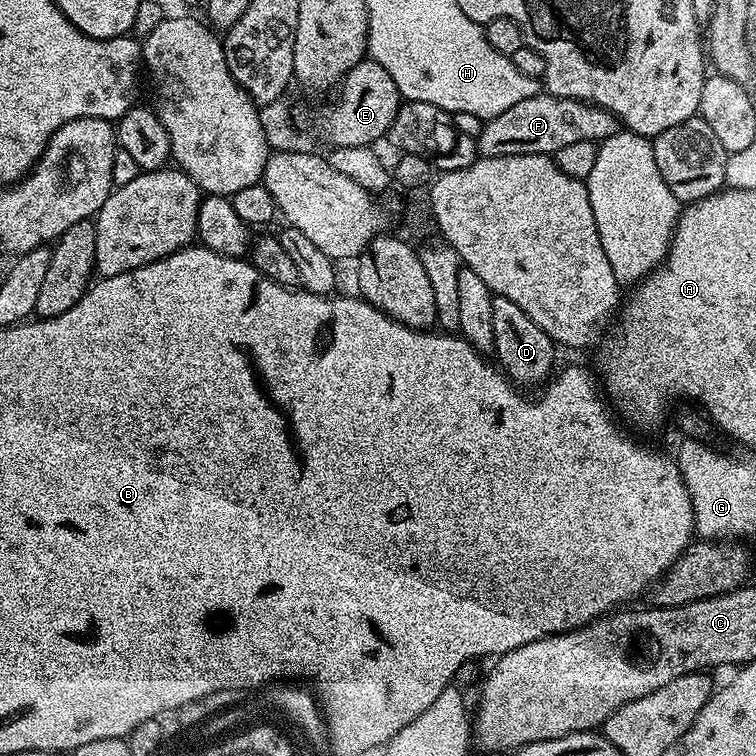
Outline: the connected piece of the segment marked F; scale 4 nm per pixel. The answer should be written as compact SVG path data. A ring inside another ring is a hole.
M541 90L536 96L522 98L510 110L502 110L494 118L484 121L480 135L476 137L476 145L480 148L481 157L500 155L544 155L554 154L562 150L562 146L571 146L573 142L586 142L594 140L603 142L618 131L618 121L611 116L604 108L597 104L588 104L584 100L571 100L570 98L558 98L549 96L547 91Z

